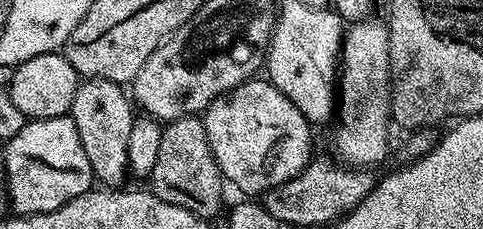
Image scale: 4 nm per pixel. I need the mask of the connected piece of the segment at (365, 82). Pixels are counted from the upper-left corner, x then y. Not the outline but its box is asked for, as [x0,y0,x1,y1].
[333,17,393,167]

